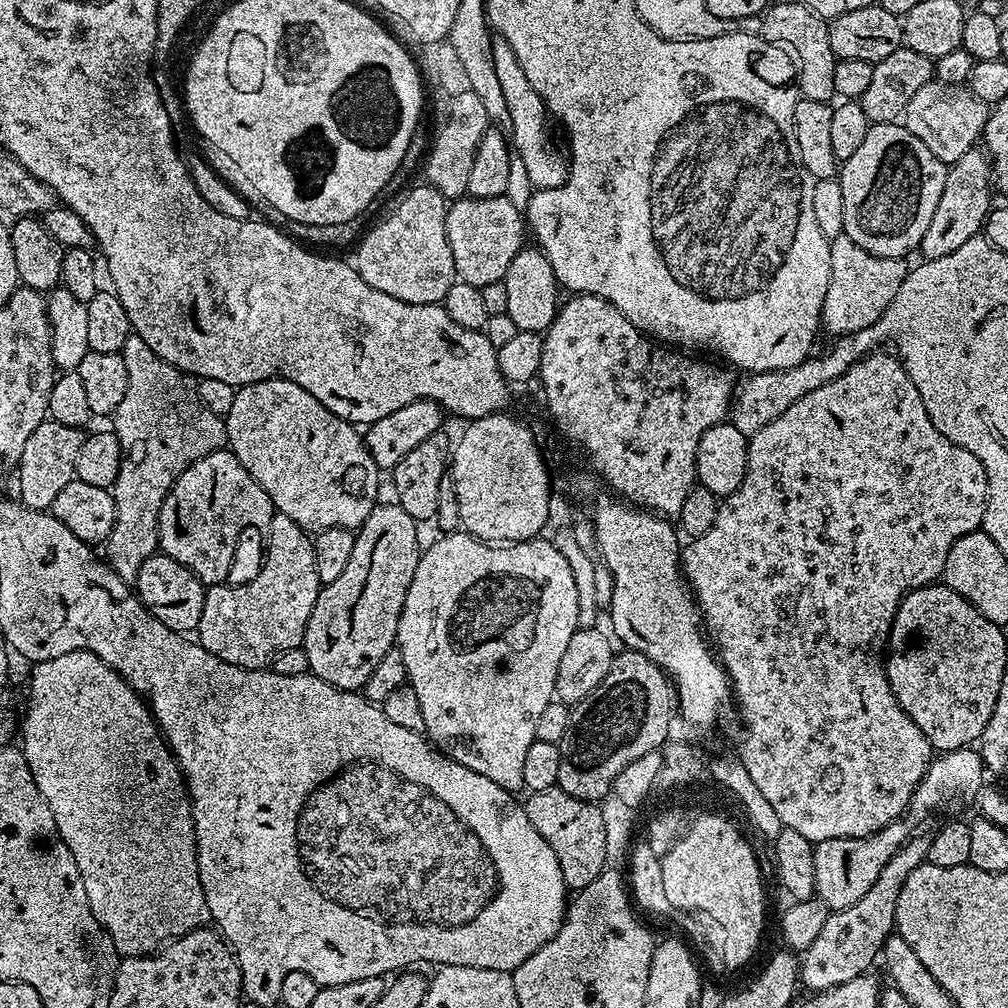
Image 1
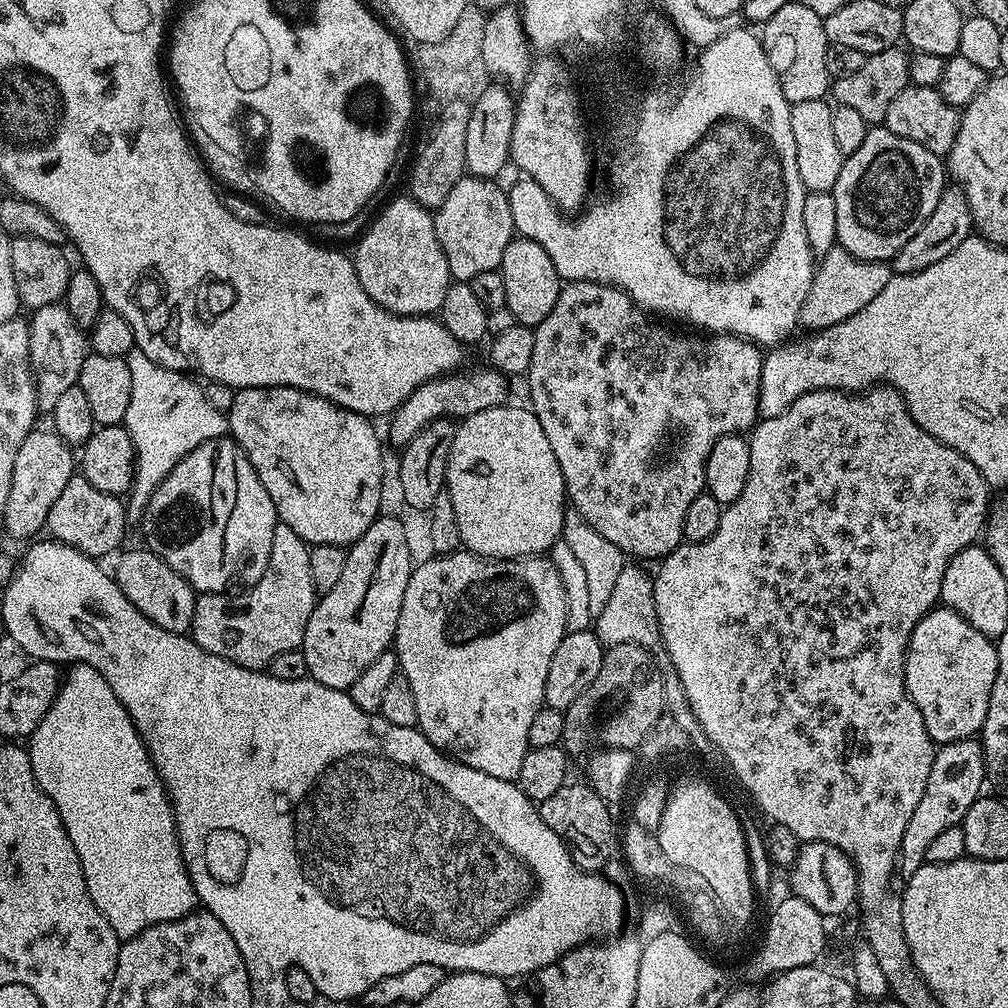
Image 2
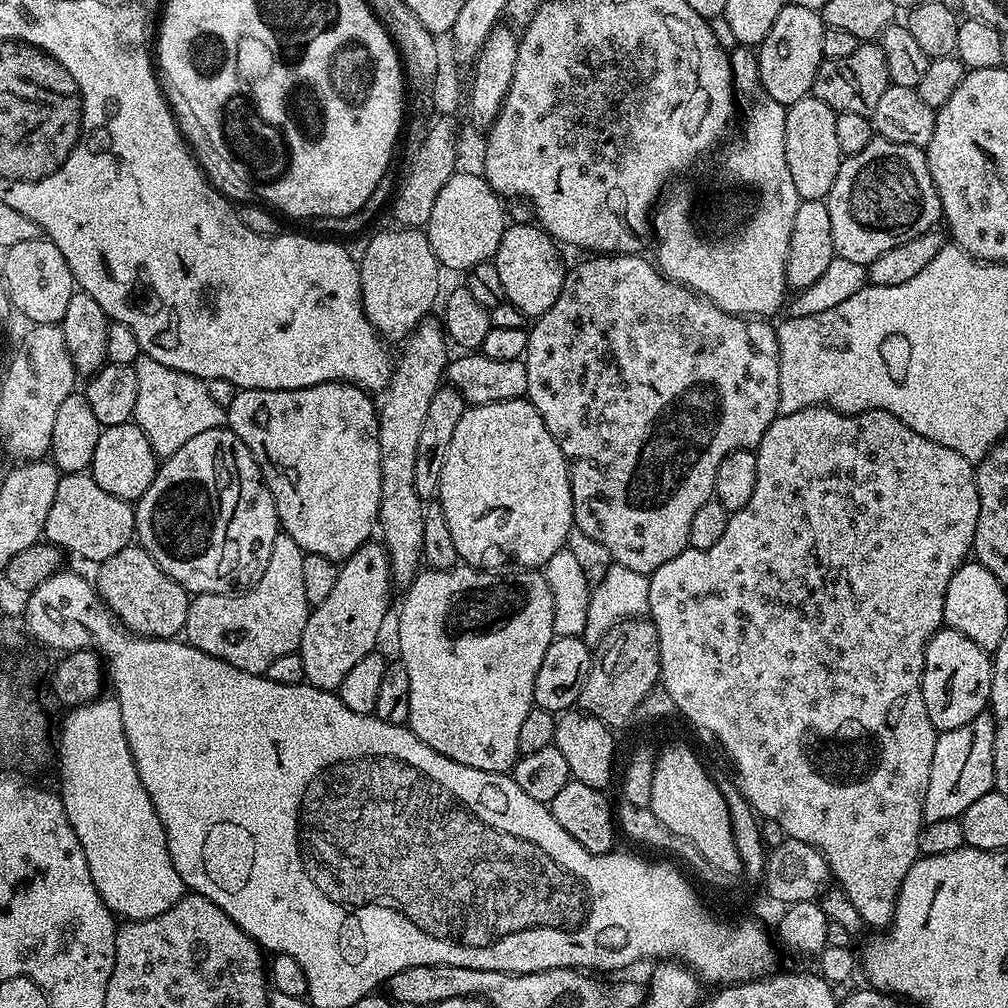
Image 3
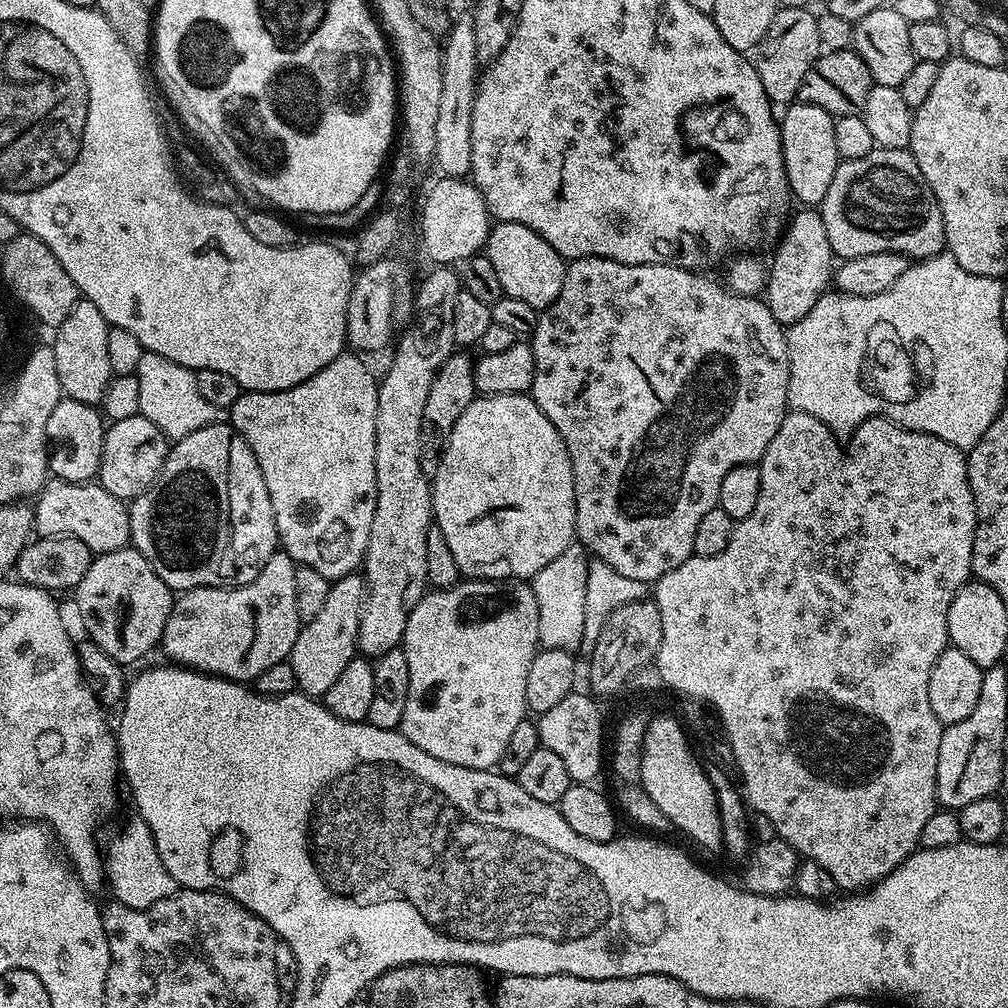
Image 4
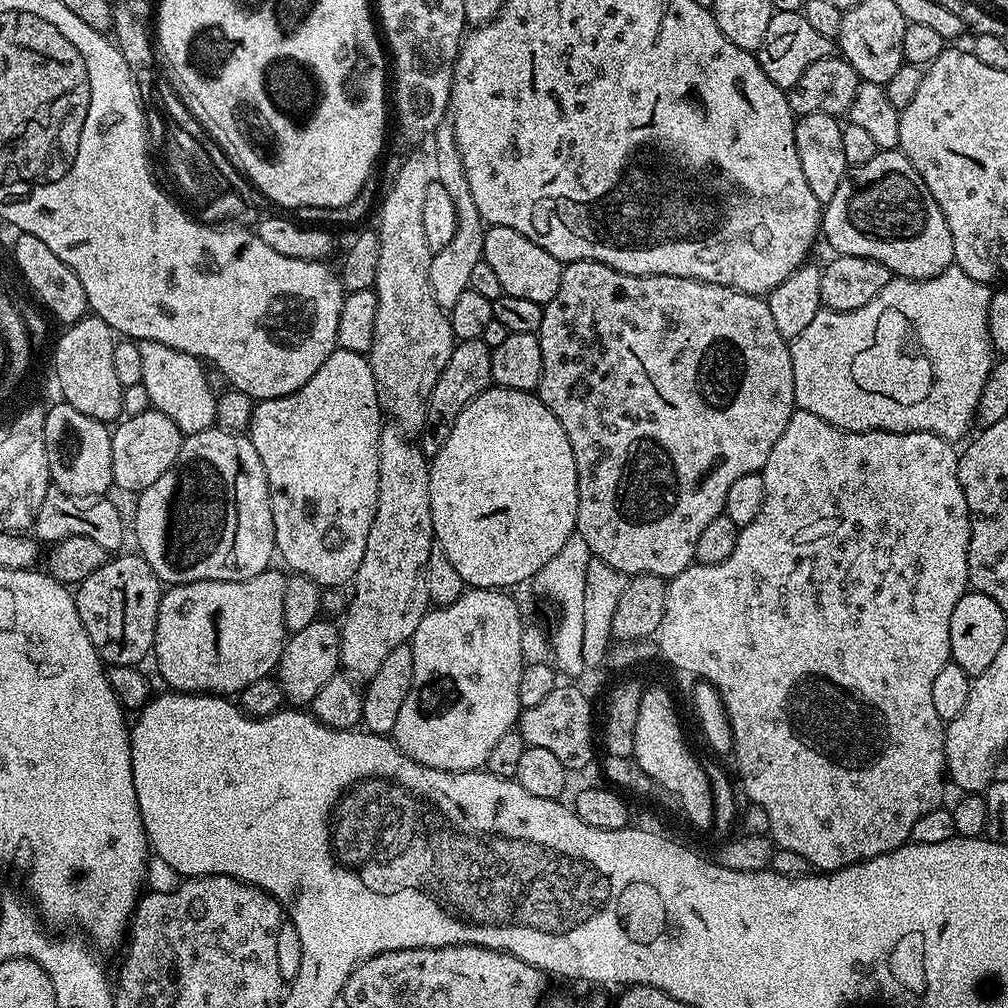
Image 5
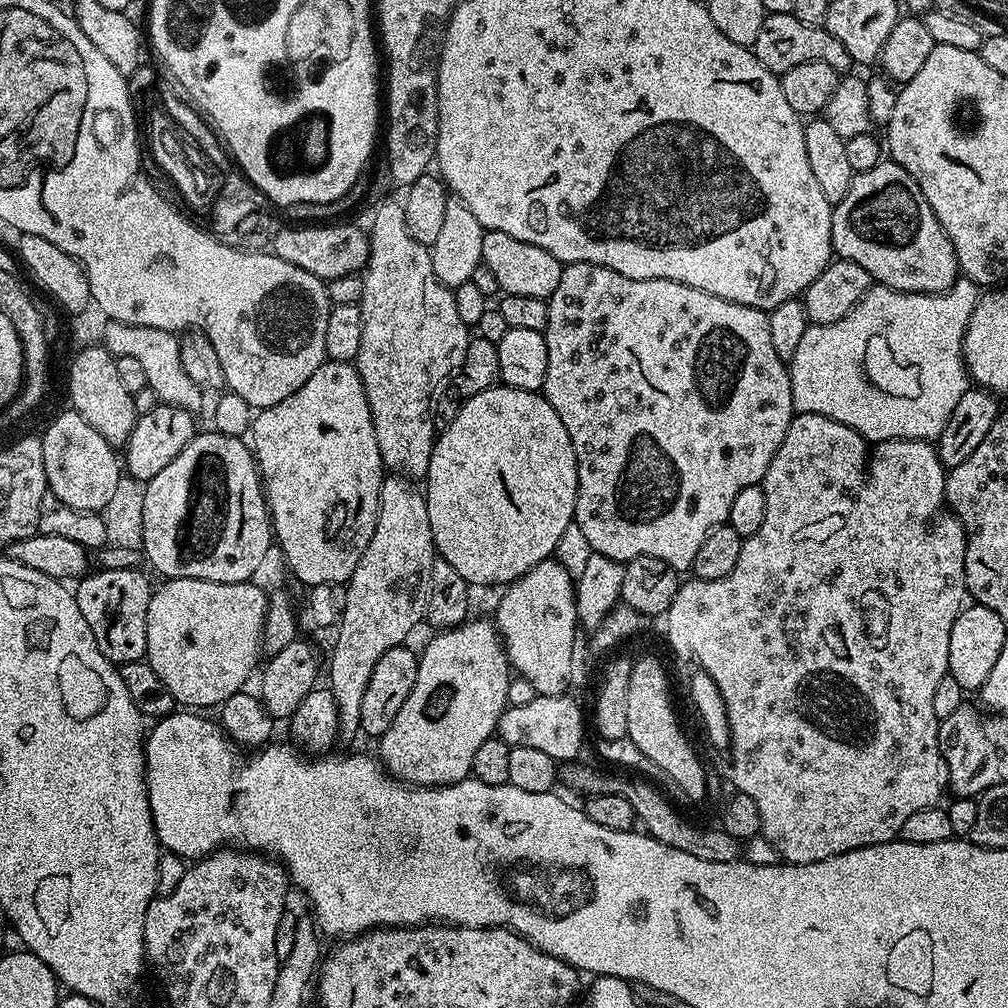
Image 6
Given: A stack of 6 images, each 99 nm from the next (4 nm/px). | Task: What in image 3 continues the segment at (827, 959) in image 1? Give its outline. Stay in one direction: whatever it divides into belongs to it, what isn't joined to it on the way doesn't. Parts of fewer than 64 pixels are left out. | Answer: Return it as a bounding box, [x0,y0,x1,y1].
[924,715,996,822]

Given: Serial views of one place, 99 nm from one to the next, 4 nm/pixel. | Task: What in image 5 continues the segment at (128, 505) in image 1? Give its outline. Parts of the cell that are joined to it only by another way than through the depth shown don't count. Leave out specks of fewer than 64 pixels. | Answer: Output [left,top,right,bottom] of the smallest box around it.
[139,340,217,436]

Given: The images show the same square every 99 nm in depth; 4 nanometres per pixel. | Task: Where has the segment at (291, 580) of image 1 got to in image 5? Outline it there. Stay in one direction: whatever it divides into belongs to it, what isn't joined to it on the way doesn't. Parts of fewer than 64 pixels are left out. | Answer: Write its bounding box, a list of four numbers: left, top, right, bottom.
[151,570,286,697]

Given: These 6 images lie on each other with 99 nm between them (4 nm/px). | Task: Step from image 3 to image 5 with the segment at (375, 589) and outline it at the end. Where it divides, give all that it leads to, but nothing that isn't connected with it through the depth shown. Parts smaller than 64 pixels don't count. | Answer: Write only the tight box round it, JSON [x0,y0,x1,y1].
[278,619,341,705]

